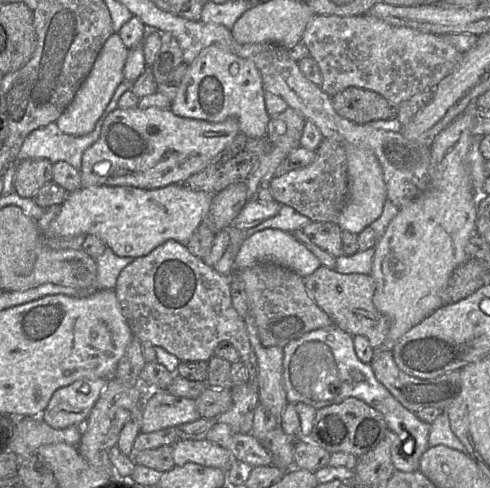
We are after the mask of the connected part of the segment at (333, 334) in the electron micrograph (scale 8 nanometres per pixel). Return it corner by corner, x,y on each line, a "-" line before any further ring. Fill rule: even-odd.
335,324
316,329
291,341
284,348
283,381
288,403
303,402
316,410
355,397
384,416
388,429
413,445
412,455
421,456
428,448
431,424
406,409
375,377
370,363
363,363
355,352
353,336

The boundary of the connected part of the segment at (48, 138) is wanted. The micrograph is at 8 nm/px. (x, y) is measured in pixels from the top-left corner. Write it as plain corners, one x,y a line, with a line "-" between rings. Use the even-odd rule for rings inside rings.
123,81
118,86
95,128
89,134
84,136
68,135
58,128
56,122
51,122
33,130
25,138
18,153
18,161
48,159
52,164
67,162
81,171
83,153
99,139
104,120
118,107
120,97
131,89
132,84

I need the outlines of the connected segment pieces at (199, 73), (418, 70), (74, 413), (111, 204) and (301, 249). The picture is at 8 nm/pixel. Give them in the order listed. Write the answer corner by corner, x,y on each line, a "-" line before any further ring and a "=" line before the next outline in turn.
214,44
203,49
189,64
170,109
180,117
214,123
235,117
241,134
260,138
267,136
270,122
264,94
262,77
254,62
=
367,13
356,16
315,14
307,23
301,43
306,45
309,56
317,63
322,76
320,88
330,97
346,88
358,87
378,93
395,106
418,92
432,91
452,72
462,57
462,53
446,42
442,35
392,26
=
79,379
57,389
39,418
54,429
83,424
104,390
107,379
=
183,183
171,184
157,189
141,189
132,186
91,186
69,193
61,204
61,210
50,224
51,236
74,237
95,235
119,257
133,259
146,256
167,240
186,245
203,222
214,194
194,191
=
273,228
246,237
236,255
235,270
243,270
264,262
282,265
302,278
322,265
291,233

